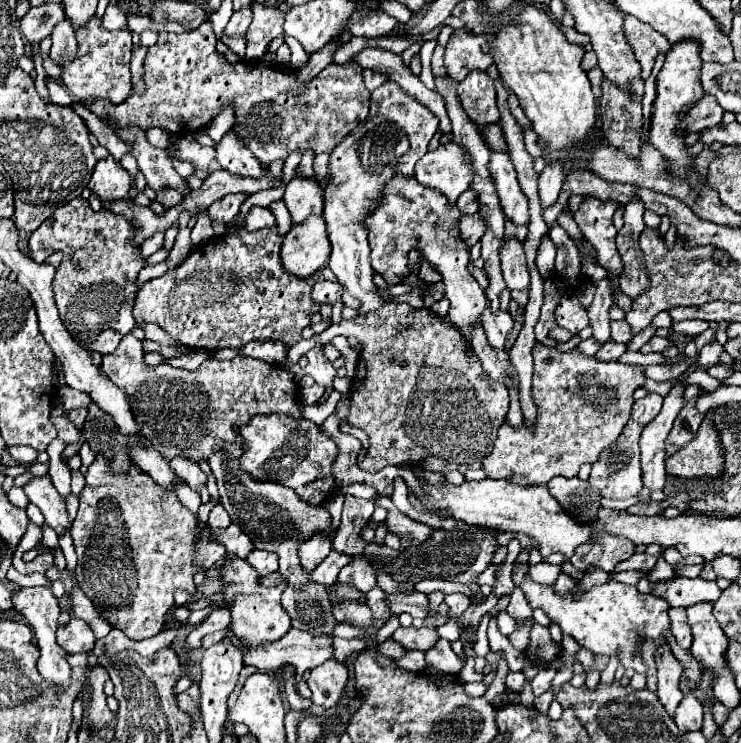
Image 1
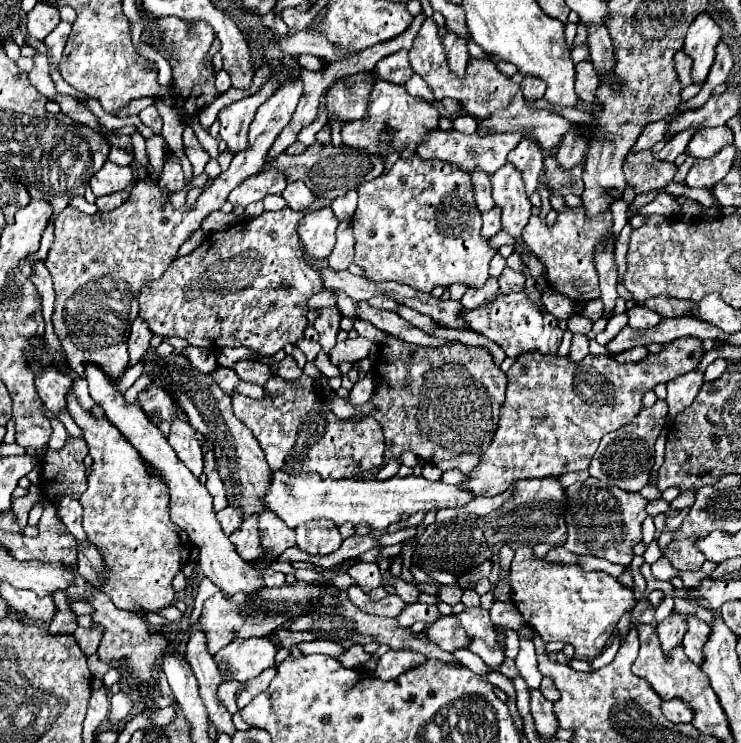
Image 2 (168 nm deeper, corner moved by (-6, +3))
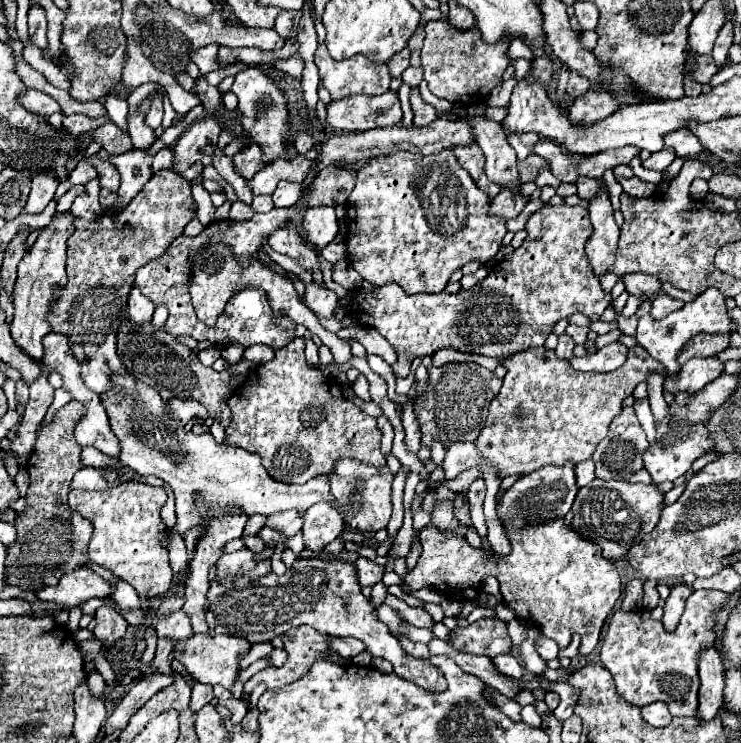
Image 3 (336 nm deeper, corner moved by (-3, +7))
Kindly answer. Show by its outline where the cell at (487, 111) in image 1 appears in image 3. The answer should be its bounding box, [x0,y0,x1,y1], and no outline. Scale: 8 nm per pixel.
[421,20,509,106]

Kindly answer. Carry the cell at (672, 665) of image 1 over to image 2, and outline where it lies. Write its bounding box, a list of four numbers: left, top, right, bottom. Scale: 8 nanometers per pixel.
[658,614,688,652]

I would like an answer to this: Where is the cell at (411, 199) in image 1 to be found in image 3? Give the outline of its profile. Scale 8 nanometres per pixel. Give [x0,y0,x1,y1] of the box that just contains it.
[347,150,507,294]

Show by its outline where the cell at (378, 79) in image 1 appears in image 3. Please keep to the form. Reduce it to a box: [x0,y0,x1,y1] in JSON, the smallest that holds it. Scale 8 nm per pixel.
[387,48,409,78]

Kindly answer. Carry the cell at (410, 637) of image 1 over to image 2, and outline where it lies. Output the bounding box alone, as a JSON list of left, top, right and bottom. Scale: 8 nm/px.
[428,616,470,652]

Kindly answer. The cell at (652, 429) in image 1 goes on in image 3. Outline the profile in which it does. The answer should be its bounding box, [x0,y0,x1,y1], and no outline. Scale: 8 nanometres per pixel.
[663,358,723,394]

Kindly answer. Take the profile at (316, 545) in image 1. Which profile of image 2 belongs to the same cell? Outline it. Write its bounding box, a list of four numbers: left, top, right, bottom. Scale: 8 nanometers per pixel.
[295,518,344,556]

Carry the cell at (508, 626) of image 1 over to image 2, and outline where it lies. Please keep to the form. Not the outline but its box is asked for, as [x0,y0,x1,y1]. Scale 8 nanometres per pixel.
[516,640,542,688]

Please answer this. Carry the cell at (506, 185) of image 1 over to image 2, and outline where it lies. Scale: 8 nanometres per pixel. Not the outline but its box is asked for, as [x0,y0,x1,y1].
[508,138,544,196]

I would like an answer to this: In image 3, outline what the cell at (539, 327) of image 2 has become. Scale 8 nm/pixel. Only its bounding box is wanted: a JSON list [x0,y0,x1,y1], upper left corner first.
[353,204,611,378]

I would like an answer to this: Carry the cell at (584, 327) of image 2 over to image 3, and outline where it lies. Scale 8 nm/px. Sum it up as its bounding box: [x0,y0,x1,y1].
[565,324,593,348]

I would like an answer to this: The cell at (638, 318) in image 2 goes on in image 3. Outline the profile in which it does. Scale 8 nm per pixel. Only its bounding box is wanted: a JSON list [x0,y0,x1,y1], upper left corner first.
[651,294,683,320]

